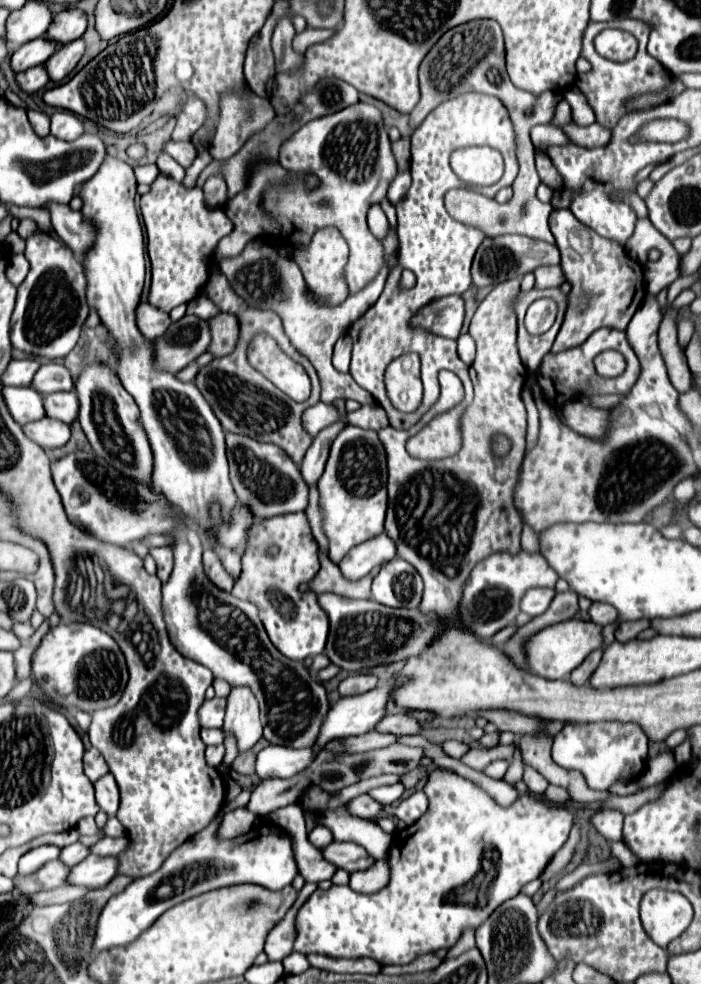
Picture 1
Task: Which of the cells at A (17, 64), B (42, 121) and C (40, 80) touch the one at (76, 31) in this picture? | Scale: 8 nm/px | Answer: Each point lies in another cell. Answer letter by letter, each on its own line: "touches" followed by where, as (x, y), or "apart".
A: touches (54, 39)
B: apart
C: apart

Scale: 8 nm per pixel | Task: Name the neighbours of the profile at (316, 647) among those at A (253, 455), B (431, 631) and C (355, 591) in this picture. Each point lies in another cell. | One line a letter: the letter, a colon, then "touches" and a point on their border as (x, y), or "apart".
A: touches (280, 514)
B: touches (327, 619)
C: touches (312, 577)

